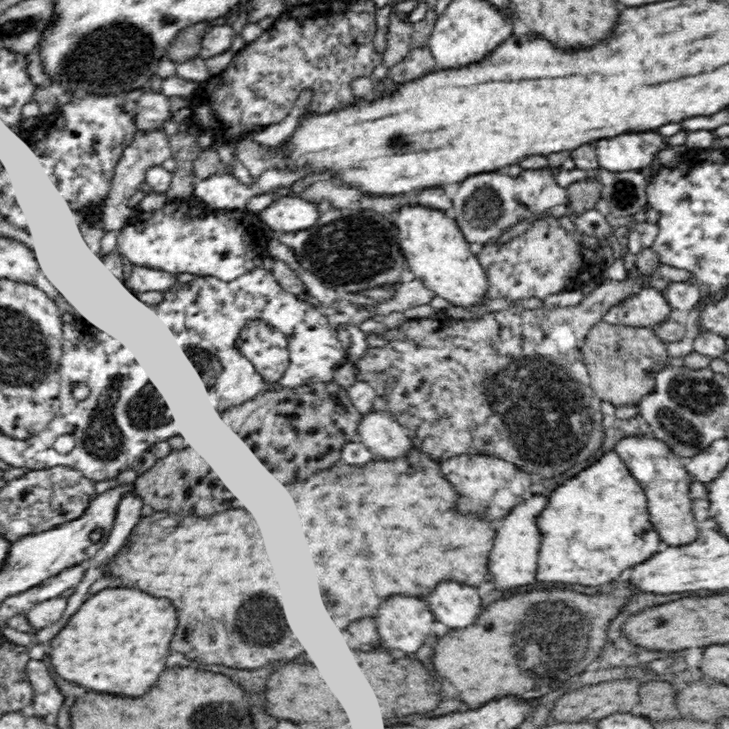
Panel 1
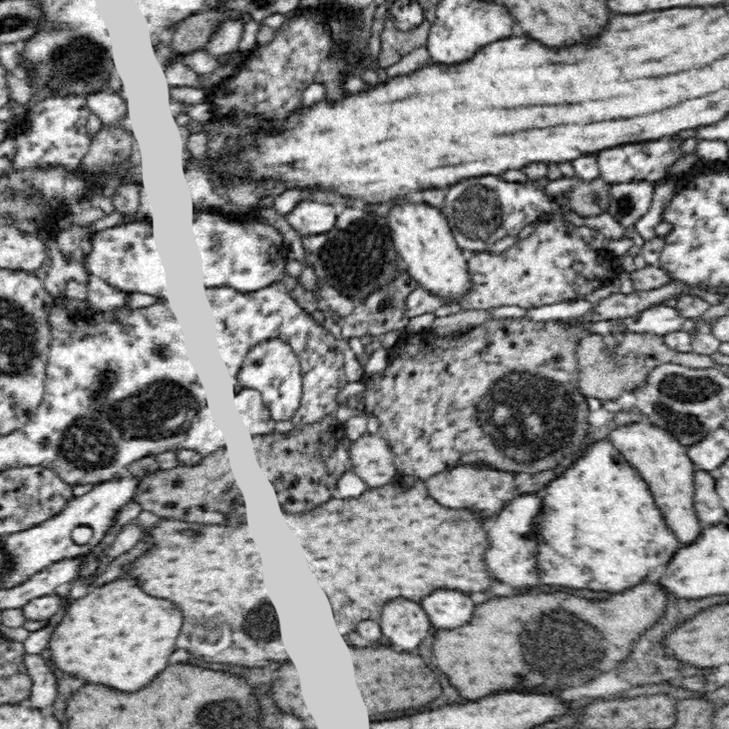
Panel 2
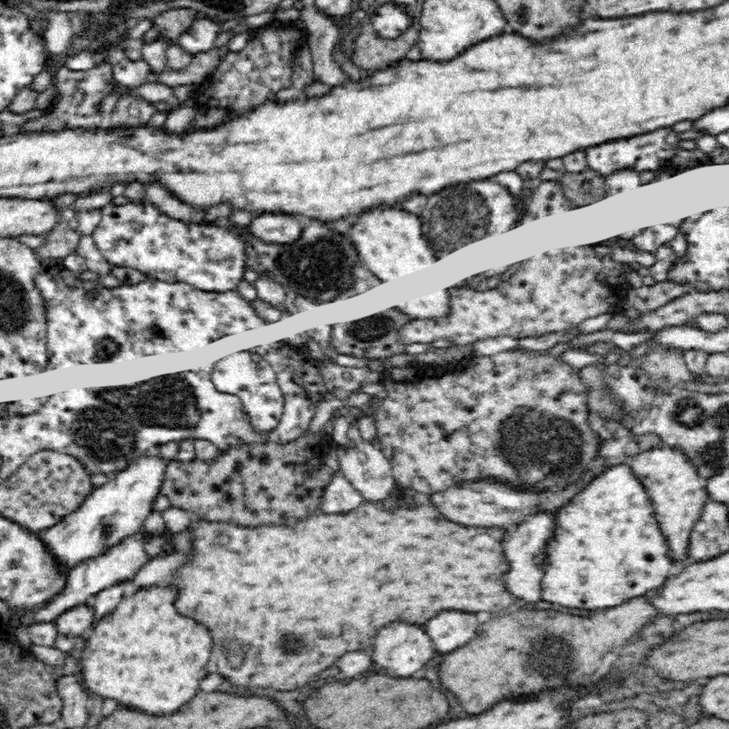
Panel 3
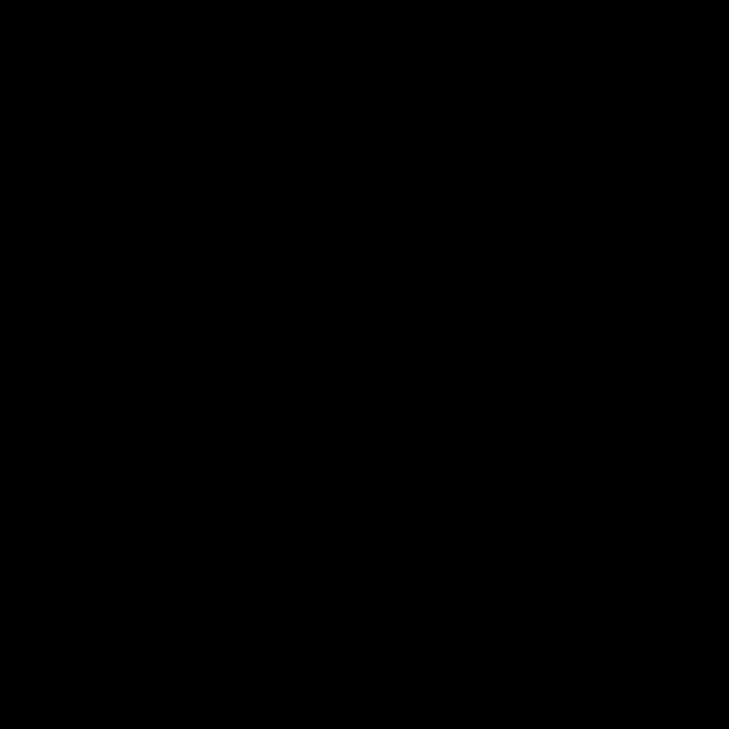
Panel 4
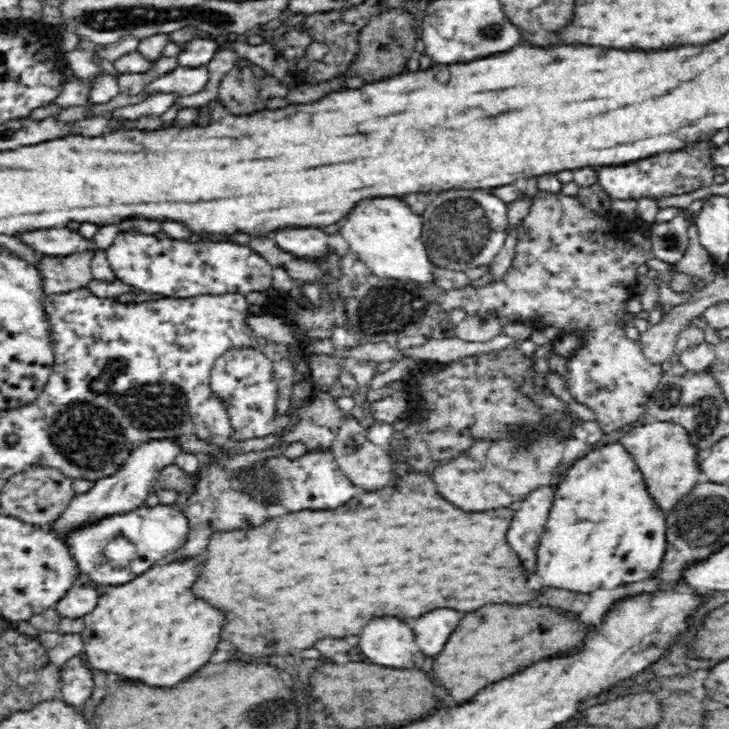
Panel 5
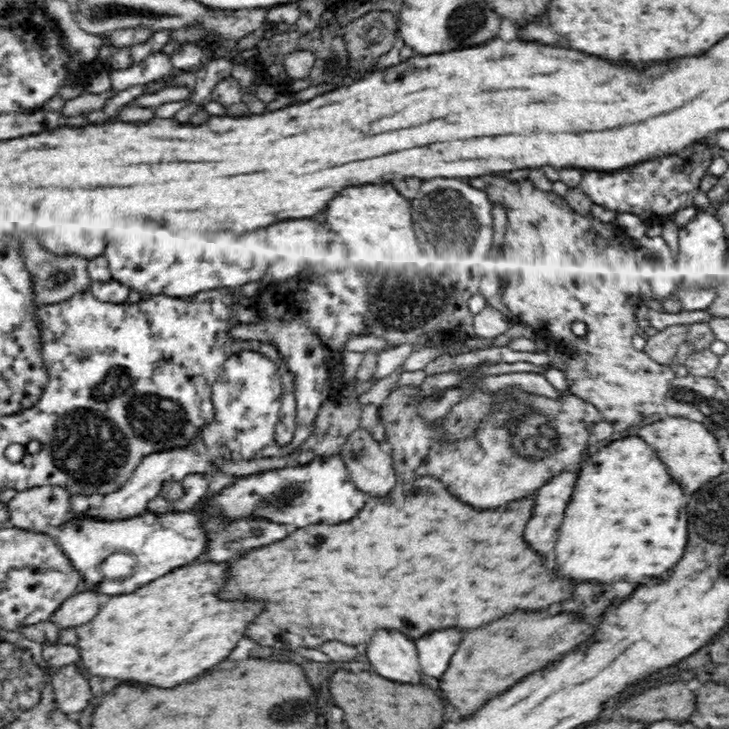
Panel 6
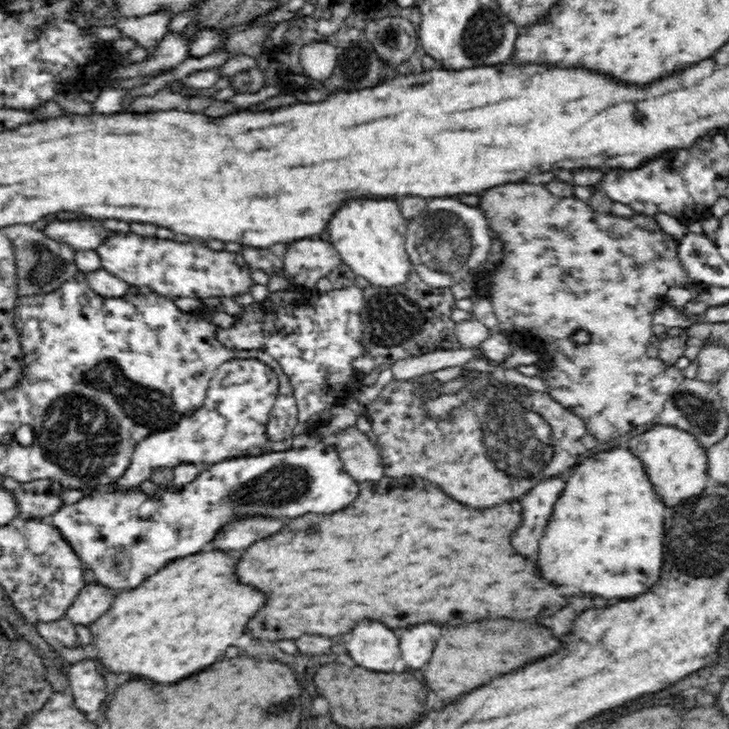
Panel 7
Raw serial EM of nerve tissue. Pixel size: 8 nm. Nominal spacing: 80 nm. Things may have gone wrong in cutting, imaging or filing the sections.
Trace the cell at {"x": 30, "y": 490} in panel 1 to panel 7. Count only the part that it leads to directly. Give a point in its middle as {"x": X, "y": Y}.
{"x": 41, "y": 500}

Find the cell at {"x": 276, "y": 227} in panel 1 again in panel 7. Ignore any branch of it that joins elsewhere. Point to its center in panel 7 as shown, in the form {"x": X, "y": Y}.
{"x": 307, "y": 261}

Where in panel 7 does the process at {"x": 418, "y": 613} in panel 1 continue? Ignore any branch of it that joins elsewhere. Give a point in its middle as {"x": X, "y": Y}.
{"x": 373, "y": 646}

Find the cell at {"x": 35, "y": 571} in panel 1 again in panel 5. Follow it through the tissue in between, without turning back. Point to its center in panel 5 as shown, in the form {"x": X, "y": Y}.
{"x": 126, "y": 490}

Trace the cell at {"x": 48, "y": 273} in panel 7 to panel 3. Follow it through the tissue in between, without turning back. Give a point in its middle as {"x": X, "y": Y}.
{"x": 63, "y": 239}

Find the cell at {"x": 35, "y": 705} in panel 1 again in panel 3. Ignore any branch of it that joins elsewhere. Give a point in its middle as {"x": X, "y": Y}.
{"x": 73, "y": 702}

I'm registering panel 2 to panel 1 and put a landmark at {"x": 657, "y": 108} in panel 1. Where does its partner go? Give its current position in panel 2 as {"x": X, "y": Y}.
{"x": 658, "y": 114}

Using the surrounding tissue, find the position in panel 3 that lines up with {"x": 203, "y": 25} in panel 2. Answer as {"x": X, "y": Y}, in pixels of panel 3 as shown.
{"x": 177, "y": 19}

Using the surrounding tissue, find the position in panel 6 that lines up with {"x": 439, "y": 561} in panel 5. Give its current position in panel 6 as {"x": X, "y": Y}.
{"x": 444, "y": 569}

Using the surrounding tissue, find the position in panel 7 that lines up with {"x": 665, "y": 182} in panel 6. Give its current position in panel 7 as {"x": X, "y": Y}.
{"x": 689, "y": 176}

